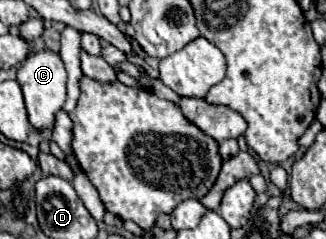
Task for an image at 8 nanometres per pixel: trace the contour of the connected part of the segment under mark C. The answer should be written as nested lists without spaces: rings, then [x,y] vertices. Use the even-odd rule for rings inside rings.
[[[42,49],[42,51],[30,53],[26,57],[26,61],[20,65],[20,69],[16,73],[16,81],[22,87],[29,122],[34,127],[50,129],[54,123],[54,115],[62,109],[64,99],[66,99],[66,69],[64,69],[60,55],[54,53],[52,49]]]

